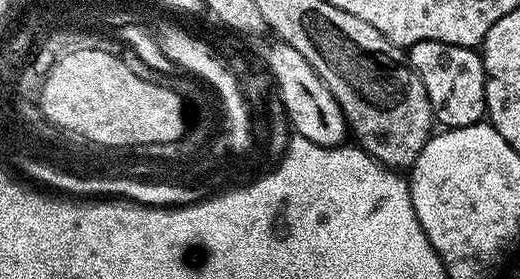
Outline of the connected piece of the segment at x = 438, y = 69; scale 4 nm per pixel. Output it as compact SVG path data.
M417 42L409 49L411 69L421 78L425 94L431 103L431 114L444 129L464 128L480 123L487 110L482 55L474 48L453 46L449 42Z

